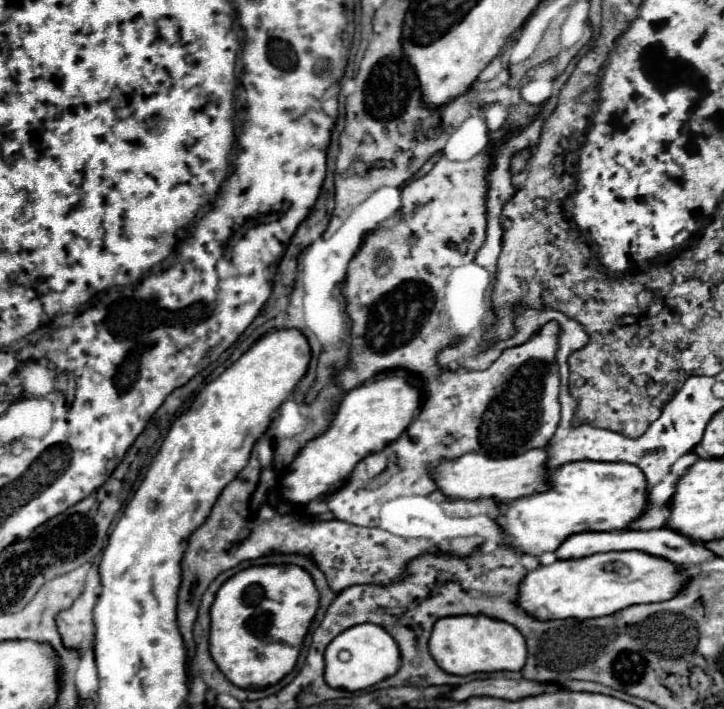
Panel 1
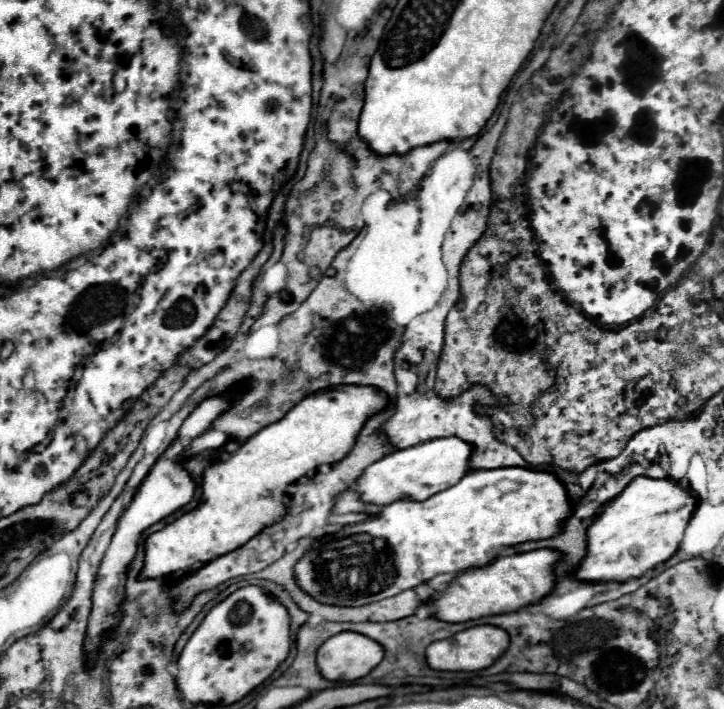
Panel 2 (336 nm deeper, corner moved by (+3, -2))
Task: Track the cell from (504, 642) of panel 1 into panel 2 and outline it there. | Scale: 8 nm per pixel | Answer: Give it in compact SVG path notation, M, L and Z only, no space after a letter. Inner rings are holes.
M476 625L452 635L450 639L430 643L426 649L426 659L428 665L438 671L480 671L500 659L500 655L504 655L504 651L508 649L508 643L510 639L504 629L492 625Z

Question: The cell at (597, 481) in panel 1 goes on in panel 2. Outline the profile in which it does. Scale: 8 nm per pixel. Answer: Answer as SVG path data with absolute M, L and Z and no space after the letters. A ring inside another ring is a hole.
M526 467L506 469L476 469L468 471L454 487L432 495L426 501L396 501L386 505L380 513L358 525L342 527L336 533L316 539L312 551L296 565L296 581L300 587L320 603L358 607L374 603L420 583L430 581L440 573L462 573L476 567L490 565L500 551L524 541L552 539L564 531L564 523L574 509L562 481L548 471Z

